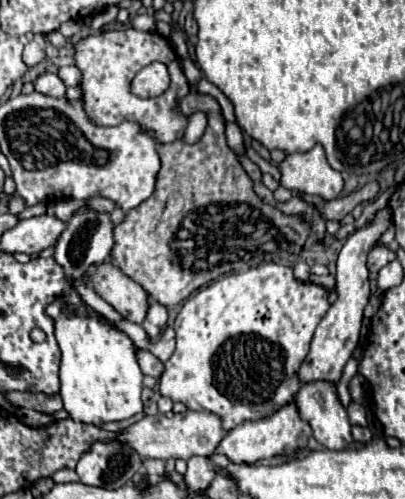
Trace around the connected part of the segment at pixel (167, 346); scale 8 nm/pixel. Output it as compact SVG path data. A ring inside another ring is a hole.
M168 326L168 328L162 332L160 340L156 340L154 344L150 344L150 352L156 354L158 358L170 358L170 356L174 354L174 344L176 344L176 334L174 334L174 330Z

